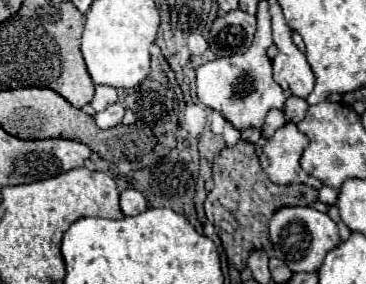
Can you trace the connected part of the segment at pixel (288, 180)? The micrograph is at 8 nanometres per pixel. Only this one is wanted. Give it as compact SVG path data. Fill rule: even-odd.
M294 122L284 124L266 142L260 164L274 184L308 184L320 188L322 182L300 168L302 152L310 140L296 128Z

